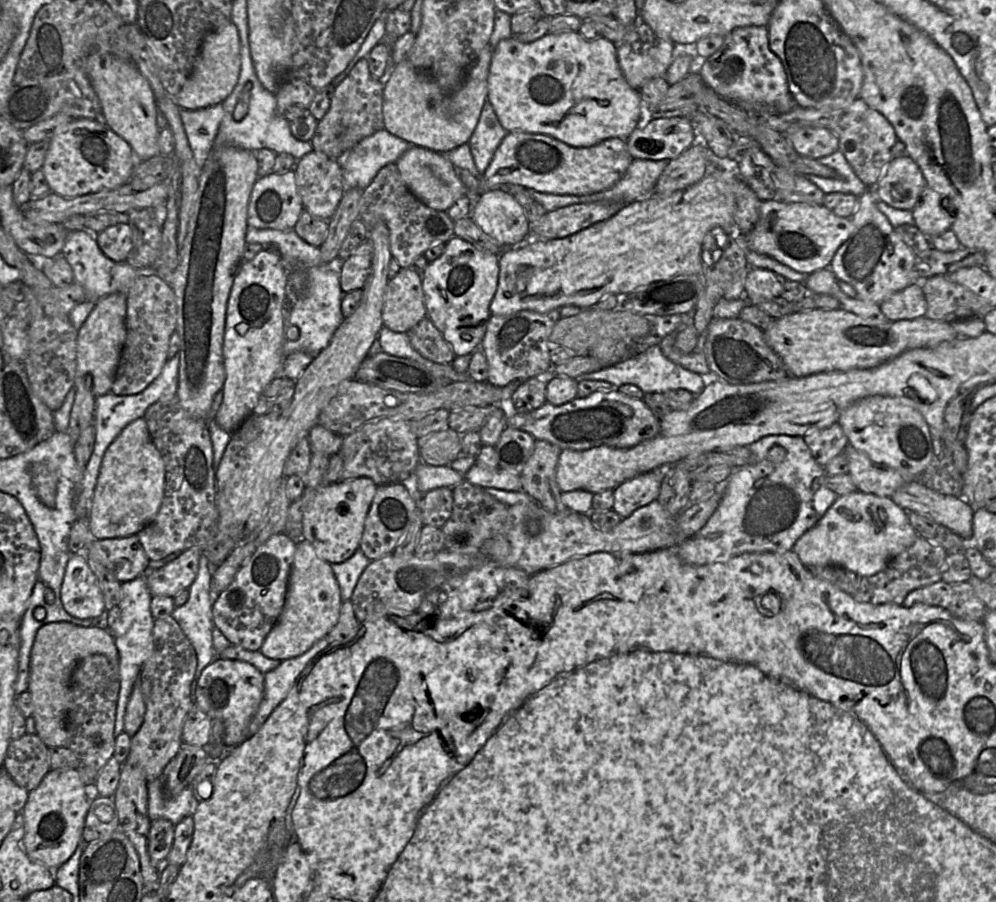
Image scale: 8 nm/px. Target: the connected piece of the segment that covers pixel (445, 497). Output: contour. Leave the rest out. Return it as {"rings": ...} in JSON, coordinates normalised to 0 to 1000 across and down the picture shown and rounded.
{"rings":[[[439,541],[424,550],[423,567],[426,583],[444,585],[455,564],[455,541]]]}

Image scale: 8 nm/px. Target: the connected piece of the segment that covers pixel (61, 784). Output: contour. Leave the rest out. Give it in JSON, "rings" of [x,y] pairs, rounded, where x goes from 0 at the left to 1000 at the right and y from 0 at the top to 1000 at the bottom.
{"rings":[[[51,853],[38,873],[28,879],[22,899],[25,912],[22,937],[30,952],[53,966],[70,952],[77,938],[83,935],[90,880],[90,874],[84,870],[76,853]]]}

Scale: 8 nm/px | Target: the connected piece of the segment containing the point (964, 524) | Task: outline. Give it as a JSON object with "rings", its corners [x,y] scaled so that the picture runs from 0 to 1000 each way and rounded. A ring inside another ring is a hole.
{"rings":[[[914,534],[903,540],[895,553],[908,565],[933,573],[975,601],[979,567],[966,551],[945,548],[924,534]]]}

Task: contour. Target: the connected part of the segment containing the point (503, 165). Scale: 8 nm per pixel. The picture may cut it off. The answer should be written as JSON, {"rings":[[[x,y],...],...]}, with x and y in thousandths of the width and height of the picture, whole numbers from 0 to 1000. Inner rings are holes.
{"rings":[[[510,146],[481,197],[481,213],[522,205],[552,215],[595,215],[618,204],[636,177],[628,154],[623,153],[611,153],[591,163],[575,163],[548,149]]]}

